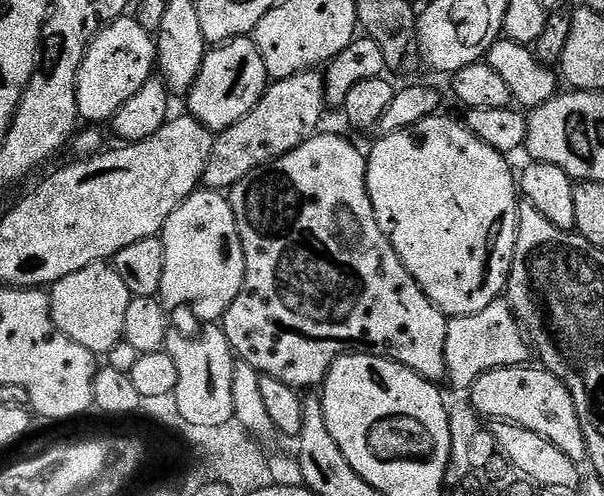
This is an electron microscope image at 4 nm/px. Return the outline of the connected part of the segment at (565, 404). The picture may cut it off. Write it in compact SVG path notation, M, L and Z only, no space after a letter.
M540 366L519 368L496 368L479 378L467 389L467 399L473 404L477 415L490 421L504 420L518 424L559 446L567 458L581 462L586 459L586 433L581 429L579 414L569 389L559 378L552 376Z

